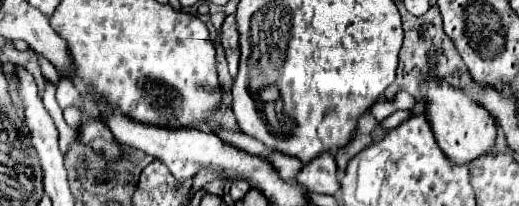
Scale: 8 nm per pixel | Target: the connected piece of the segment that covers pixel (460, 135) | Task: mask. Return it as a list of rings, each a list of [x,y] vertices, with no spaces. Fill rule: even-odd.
[[[448,85],[442,87],[424,87],[422,101],[426,103],[426,117],[438,137],[438,145],[450,157],[450,161],[458,165],[466,165],[480,155],[486,155],[496,145],[496,121],[488,115],[482,105],[474,103],[462,89],[454,89]]]

